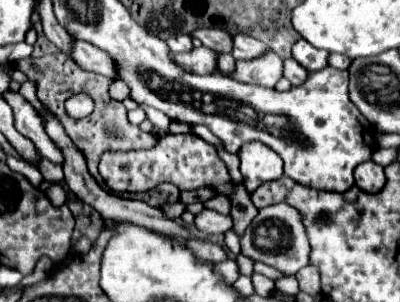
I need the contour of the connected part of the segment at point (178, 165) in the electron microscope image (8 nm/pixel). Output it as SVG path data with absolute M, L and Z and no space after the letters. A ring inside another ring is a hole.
M168 134L162 136L154 148L136 150L128 154L102 154L100 174L106 186L114 192L148 192L160 184L174 184L180 190L196 190L202 186L216 188L218 194L226 194L231 201L230 216L233 229L242 236L248 222L256 216L256 206L250 200L250 194L242 186L232 186L226 164L218 156L216 148L210 146L196 134Z

